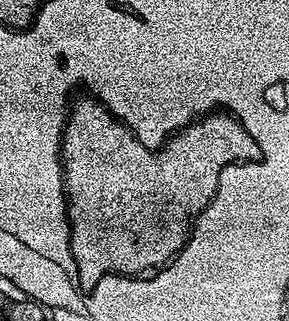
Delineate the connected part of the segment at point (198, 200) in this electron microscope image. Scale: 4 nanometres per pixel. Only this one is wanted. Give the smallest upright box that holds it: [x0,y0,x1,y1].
[64,104,256,282]

